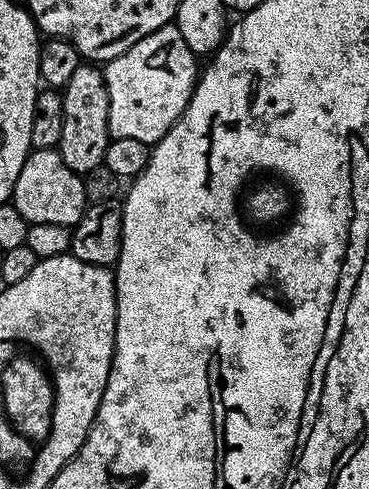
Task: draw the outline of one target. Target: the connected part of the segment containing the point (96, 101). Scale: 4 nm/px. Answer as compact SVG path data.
M81 62L63 87L62 133L56 149L71 170L84 174L104 165L110 139L109 99L104 71L92 63Z

